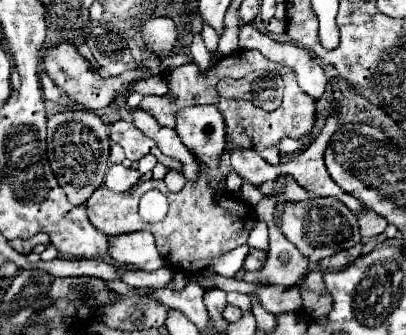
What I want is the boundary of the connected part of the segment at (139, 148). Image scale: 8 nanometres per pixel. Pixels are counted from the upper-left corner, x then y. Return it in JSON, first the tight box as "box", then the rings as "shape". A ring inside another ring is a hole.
{"box":[110,120,182,168],"shape":[[[118,120],[110,126],[110,140],[112,142],[122,146],[125,156],[131,162],[139,161],[144,155],[152,153],[154,156],[158,156],[158,160],[166,166],[176,166],[176,168],[182,168],[182,162],[180,160],[174,160],[174,158],[168,158],[160,152],[160,148],[154,144],[154,140],[150,140],[148,136],[144,136],[134,124],[130,122],[124,122],[124,120]]]}

